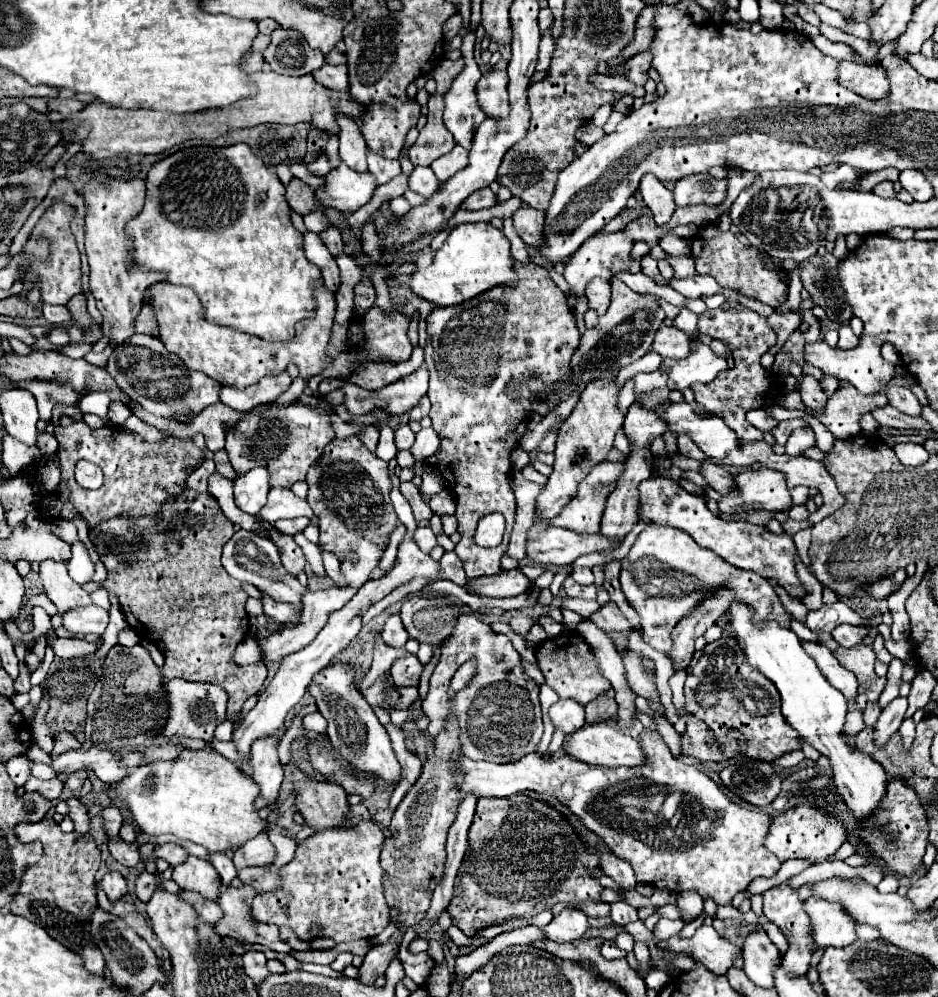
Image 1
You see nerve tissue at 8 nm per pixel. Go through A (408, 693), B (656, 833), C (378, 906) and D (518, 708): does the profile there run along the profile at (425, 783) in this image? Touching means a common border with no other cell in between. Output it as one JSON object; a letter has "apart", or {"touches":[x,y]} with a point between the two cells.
{"A":"apart","B":{"touches":[452,777]},"C":{"touches":[386,873]},"D":{"touches":[457,734]}}

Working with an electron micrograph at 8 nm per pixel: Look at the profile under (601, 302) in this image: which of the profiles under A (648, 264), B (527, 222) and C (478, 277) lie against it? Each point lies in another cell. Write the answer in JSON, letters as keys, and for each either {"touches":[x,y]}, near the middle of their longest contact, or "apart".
{"A":"apart","B":"apart","C":"apart"}

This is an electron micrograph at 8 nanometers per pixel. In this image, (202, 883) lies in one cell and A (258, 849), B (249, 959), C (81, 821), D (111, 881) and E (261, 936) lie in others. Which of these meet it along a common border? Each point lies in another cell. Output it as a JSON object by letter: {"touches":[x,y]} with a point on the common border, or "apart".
{"A":"apart","B":"apart","C":"apart","D":"apart","E":{"touches":[219,893]}}

